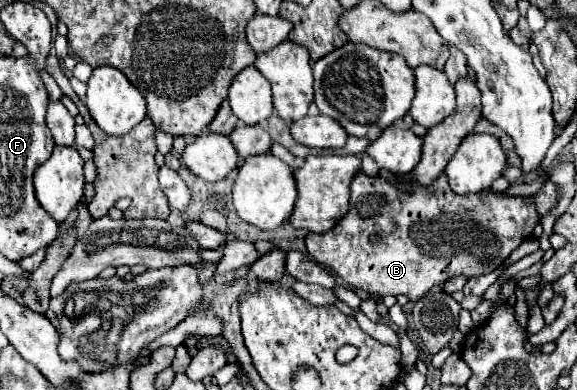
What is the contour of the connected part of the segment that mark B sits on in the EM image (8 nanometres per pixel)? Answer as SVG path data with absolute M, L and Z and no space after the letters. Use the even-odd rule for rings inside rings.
M359 173L351 183L351 203L347 215L333 227L333 231L325 233L307 233L305 247L309 255L345 281L351 289L363 289L375 293L379 297L385 295L407 295L411 301L417 301L427 293L433 285L441 285L455 275L475 277L495 271L513 249L517 249L527 235L533 233L539 223L537 209L533 209L533 197L505 197L495 191L481 191L481 195L453 195L445 173L431 187L419 187L407 175L413 193L405 193L397 189L393 183L383 177L367 177ZM371 235L377 237L373 243Z

